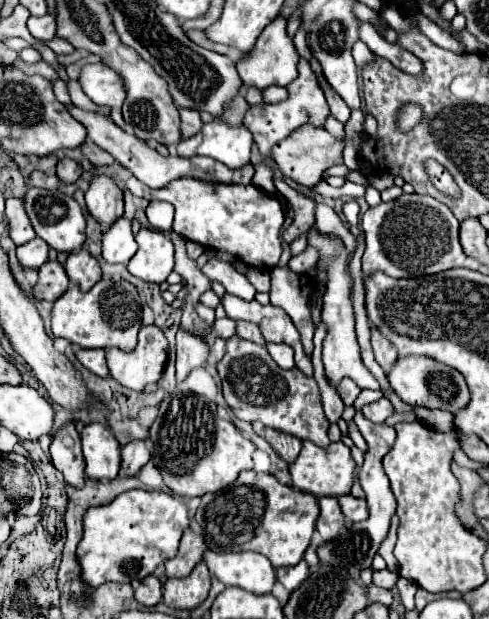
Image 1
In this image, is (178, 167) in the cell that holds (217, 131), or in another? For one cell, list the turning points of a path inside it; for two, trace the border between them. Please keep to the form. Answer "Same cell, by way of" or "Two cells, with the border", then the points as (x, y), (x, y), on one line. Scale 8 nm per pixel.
Two cells, with the border (175, 151), (178, 156), (184, 158), (191, 158), (197, 155), (209, 156), (214, 158), (214, 160), (227, 164), (230, 168), (236, 168)

